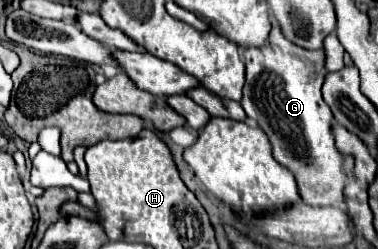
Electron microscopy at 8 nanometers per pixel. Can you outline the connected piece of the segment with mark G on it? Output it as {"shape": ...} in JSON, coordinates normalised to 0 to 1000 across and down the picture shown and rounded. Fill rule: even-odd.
{"shape":[[[722,80],[712,129],[712,185],[701,193],[648,193],[643,201],[653,297],[643,345],[638,426],[659,474],[669,474],[685,514],[706,538],[722,635],[775,691],[796,803],[817,827],[886,827],[907,811],[907,755],[923,731],[923,707],[907,683],[907,627],[881,562],[881,458],[860,402],[849,394],[849,345],[860,329],[860,201],[807,201],[754,161],[738,96]]]}

